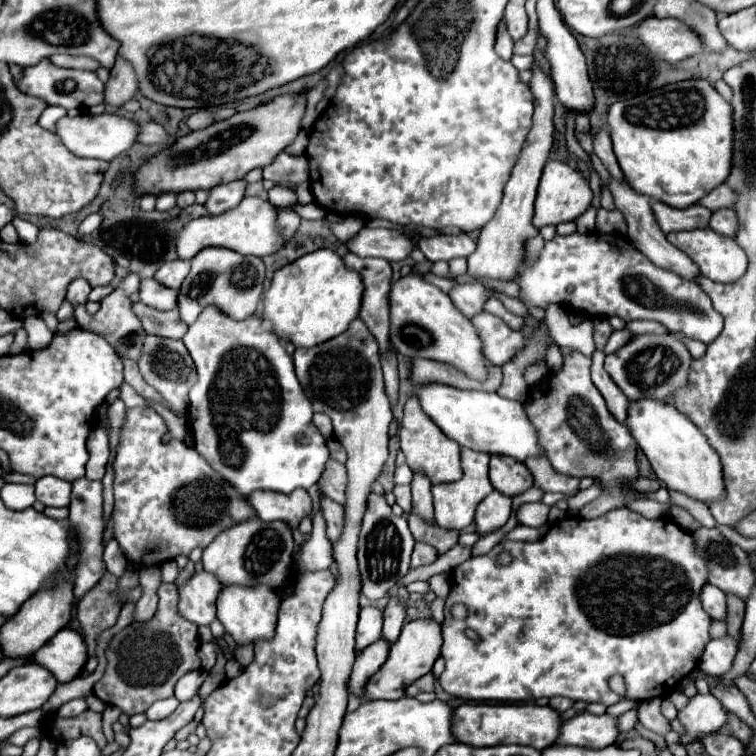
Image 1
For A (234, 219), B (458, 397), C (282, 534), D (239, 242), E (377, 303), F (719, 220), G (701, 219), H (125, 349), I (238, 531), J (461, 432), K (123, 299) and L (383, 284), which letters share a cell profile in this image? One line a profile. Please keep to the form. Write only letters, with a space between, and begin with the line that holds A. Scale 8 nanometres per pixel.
A D
B J
C I
E L
F
G
H K

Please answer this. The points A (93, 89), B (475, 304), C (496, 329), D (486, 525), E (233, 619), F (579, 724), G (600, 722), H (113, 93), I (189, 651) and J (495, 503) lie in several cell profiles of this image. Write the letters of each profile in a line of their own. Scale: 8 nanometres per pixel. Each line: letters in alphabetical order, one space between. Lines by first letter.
A
B
C
D J
E
F G
H
I

